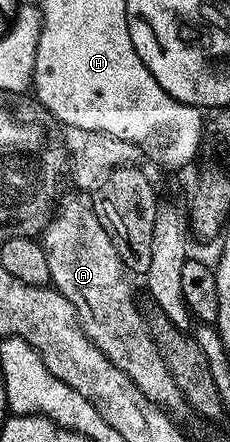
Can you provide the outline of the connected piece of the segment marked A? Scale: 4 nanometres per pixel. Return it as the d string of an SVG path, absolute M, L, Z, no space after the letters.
M66 205L51 216L40 233L44 255L48 255L50 285L57 289L72 307L88 339L106 358L145 395L152 404L175 422L182 423L188 414L184 395L176 387L176 379L168 371L158 344L154 342L151 322L146 321L138 301L134 298L131 278L113 245L113 237L98 222L93 208Z

